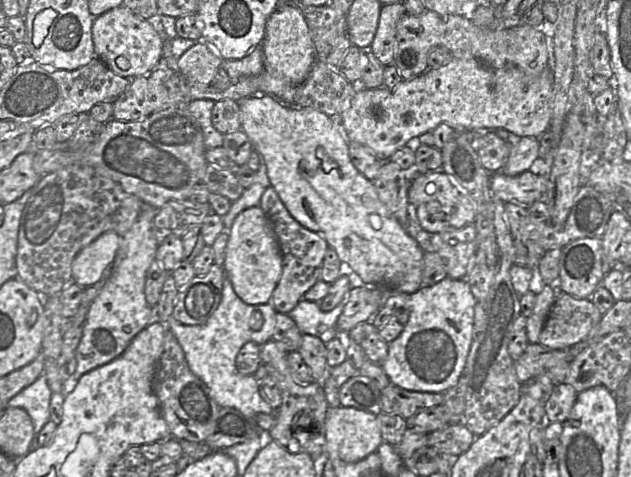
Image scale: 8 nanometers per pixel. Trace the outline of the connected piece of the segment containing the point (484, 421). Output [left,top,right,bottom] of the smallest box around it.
[460,196,523,437]

